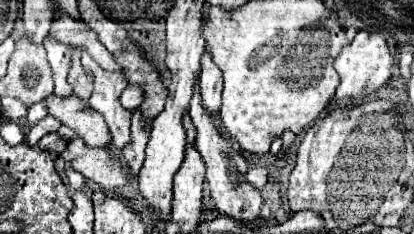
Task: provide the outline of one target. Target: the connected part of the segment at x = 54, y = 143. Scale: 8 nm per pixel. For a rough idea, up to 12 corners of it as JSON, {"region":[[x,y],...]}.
{"region":[[46,134],[38,142],[40,150],[64,152],[66,140]]}

